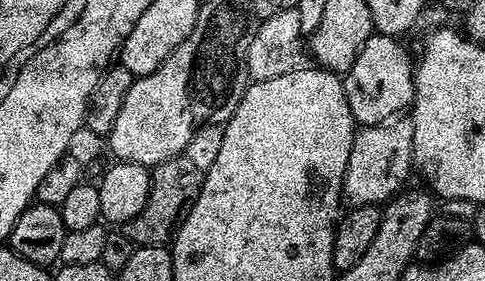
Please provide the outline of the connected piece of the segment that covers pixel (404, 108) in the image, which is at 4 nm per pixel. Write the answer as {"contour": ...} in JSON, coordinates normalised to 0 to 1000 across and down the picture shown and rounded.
{"contour":[[[771,121],[746,164],[738,206],[730,206],[730,235],[707,260],[709,317],[713,320],[713,363],[722,363],[726,416],[736,445],[777,441],[790,427],[804,427],[812,413],[839,402],[847,388],[858,349],[858,288],[854,281],[854,221],[841,206],[839,185],[827,146],[812,128],[788,128]]]}

